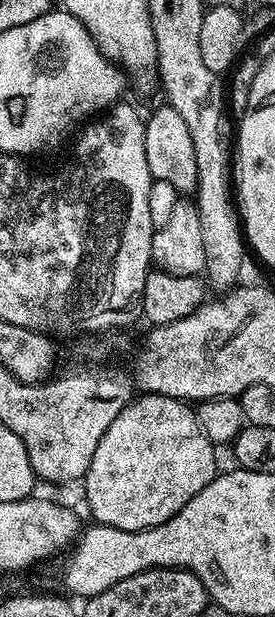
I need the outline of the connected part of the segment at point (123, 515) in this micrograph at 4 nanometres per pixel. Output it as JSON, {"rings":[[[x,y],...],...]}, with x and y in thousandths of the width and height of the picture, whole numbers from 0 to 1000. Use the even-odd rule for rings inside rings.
{"rings":[[[535,637],[498,647],[407,679],[305,775],[338,843],[469,864],[625,841],[800,765],[778,742],[785,724],[720,694],[720,671],[680,652],[578,637]]]}

